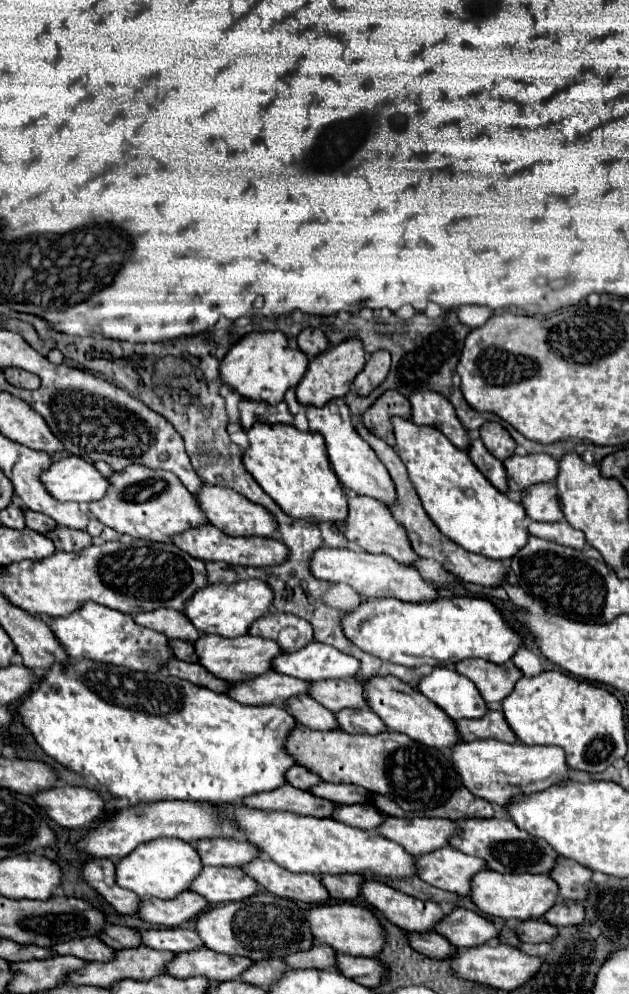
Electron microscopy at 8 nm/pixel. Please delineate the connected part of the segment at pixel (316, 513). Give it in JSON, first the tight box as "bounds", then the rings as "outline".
{"bounds":[242,422,348,524],"outline":[[[256,422],[248,432],[250,446],[242,462],[260,488],[292,518],[316,518],[318,522],[338,524],[348,514],[348,504],[340,480],[332,472],[324,438],[316,432],[300,432],[290,424]]]}

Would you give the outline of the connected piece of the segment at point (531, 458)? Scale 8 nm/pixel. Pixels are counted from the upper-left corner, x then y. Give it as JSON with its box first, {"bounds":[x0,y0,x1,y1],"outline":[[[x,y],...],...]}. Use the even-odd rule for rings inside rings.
{"bounds":[504,454,558,494],"outline":[[[514,454],[504,460],[504,468],[512,494],[538,482],[550,482],[558,474],[558,462],[550,454]]]}

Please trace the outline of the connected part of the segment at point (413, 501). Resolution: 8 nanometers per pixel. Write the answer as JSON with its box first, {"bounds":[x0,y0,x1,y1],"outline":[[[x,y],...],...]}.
{"bounds":[356,420,506,586],"outline":[[[356,420],[356,432],[372,446],[372,450],[376,452],[376,456],[380,458],[380,462],[388,468],[390,472],[390,478],[394,482],[394,488],[396,488],[396,502],[390,508],[392,516],[396,518],[396,522],[406,530],[408,534],[408,540],[414,548],[414,552],[422,558],[430,558],[430,560],[436,560],[440,562],[448,572],[452,572],[454,576],[458,576],[460,580],[464,582],[474,582],[474,584],[482,584],[482,586],[498,586],[504,582],[504,576],[506,576],[506,568],[502,566],[502,562],[496,562],[496,560],[488,560],[480,554],[472,554],[464,548],[460,548],[456,542],[448,540],[444,534],[440,534],[440,530],[436,528],[436,524],[430,520],[430,516],[424,512],[422,508],[422,502],[408,478],[408,472],[406,472],[406,466],[398,460],[398,454],[392,446],[388,446],[384,440],[380,440],[378,436],[374,436],[360,420]]]}

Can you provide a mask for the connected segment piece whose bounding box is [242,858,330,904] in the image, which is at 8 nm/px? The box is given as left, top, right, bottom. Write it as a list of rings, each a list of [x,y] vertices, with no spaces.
[[[258,858],[248,866],[242,866],[242,870],[276,896],[300,900],[306,904],[326,904],[330,900],[330,894],[324,890],[324,884],[318,876],[288,872],[270,858]]]

